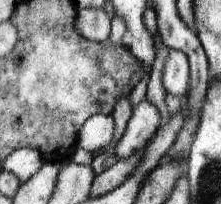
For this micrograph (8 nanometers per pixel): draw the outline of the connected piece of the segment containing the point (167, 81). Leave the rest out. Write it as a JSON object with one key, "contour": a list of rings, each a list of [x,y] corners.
{"contour":[[[169,48],[167,61],[161,73],[161,81],[166,93],[185,98],[190,86],[190,65],[183,51]]]}

